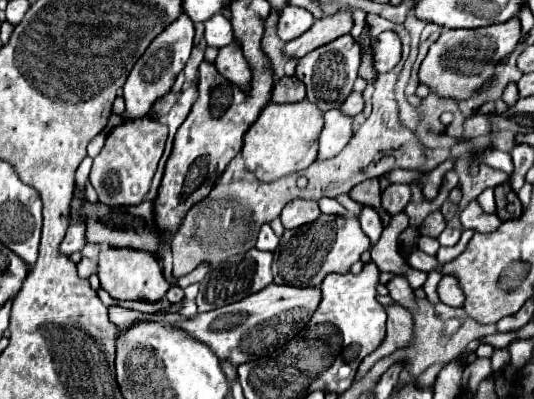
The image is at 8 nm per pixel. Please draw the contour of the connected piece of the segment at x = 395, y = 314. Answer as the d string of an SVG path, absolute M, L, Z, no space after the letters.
M394 303L394 305L386 307L386 315L388 315L388 335L386 335L386 341L382 343L382 347L378 347L378 351L370 353L360 363L360 367L358 367L355 375L356 381L361 380L366 375L366 371L378 359L390 355L392 351L396 351L400 347L406 347L406 343L410 343L410 339L412 339L412 315L410 315L408 309L402 309L398 303Z

